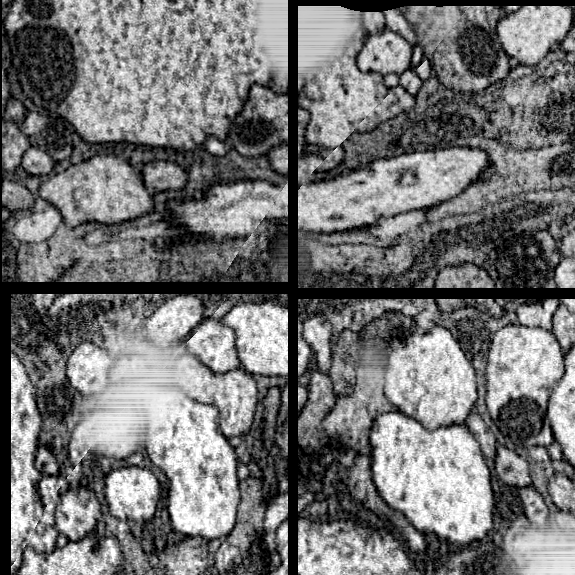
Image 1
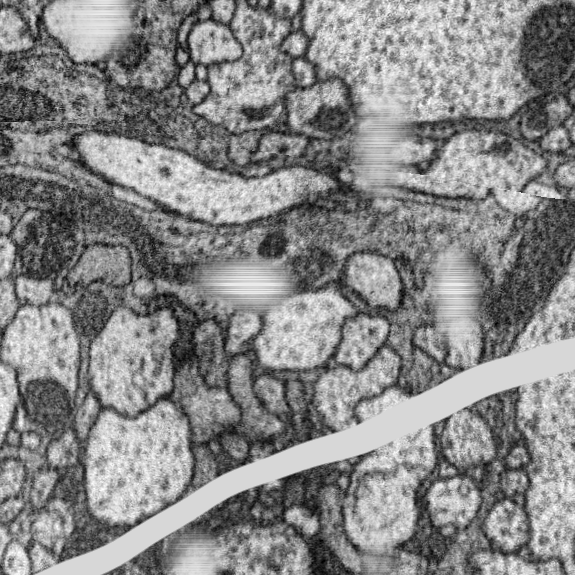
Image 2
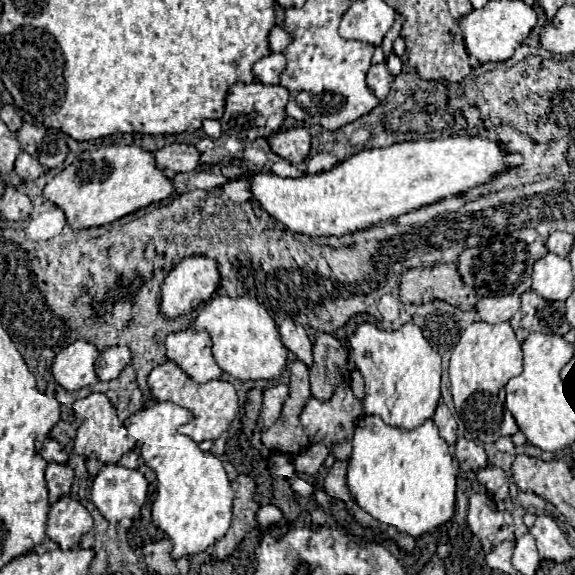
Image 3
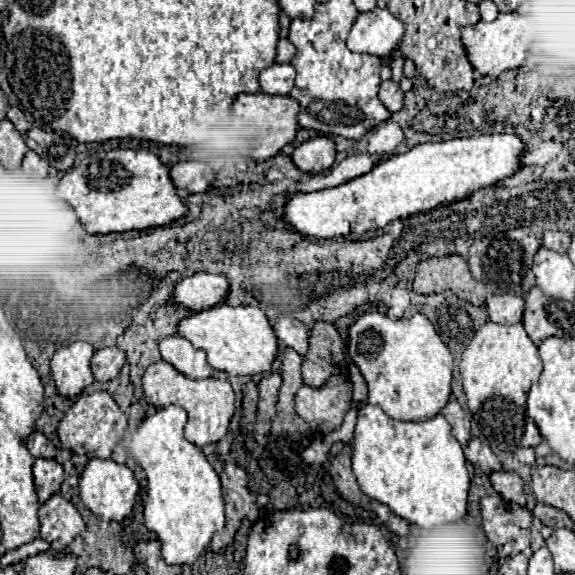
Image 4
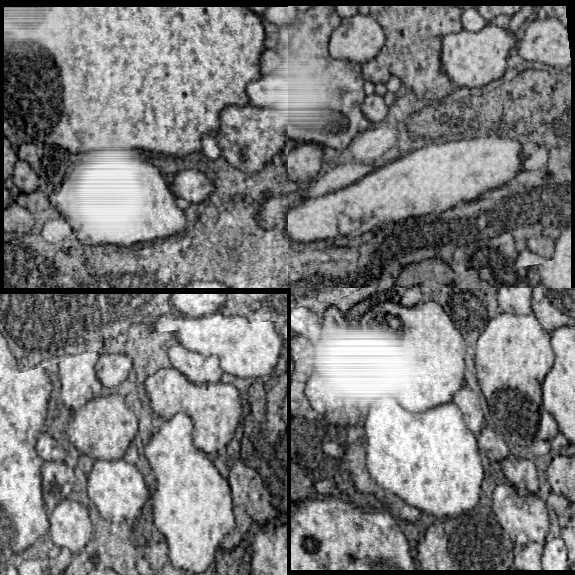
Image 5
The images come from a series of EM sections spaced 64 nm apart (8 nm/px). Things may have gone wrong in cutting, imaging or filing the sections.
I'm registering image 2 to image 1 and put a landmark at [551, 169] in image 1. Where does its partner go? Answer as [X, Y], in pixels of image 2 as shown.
[25, 153]

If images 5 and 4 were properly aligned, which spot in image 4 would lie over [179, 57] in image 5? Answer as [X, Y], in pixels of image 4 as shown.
[187, 47]

